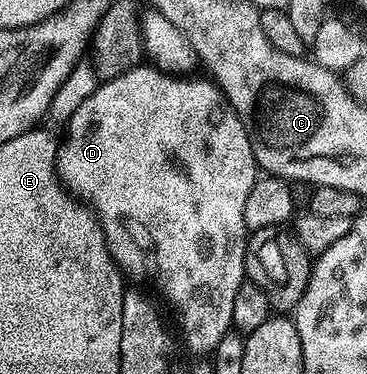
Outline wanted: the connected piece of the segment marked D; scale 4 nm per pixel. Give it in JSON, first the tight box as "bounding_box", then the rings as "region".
{"bounding_box":[56,66,258,354],"region":[[[141,66],[131,68],[126,74],[115,76],[112,80],[103,81],[96,87],[94,94],[90,94],[90,98],[86,98],[86,102],[82,102],[82,106],[78,106],[78,110],[74,110],[72,117],[66,121],[68,133],[65,134],[64,140],[62,136],[56,150],[56,172],[59,173],[65,188],[73,196],[83,200],[100,219],[100,225],[108,243],[108,253],[120,267],[121,273],[129,277],[130,275],[149,276],[164,291],[165,298],[176,307],[176,316],[180,319],[179,335],[183,343],[187,347],[189,344],[193,348],[191,349],[193,353],[208,354],[218,346],[218,342],[222,342],[222,338],[232,328],[234,294],[238,294],[238,286],[246,282],[244,259],[248,249],[250,230],[246,226],[244,215],[246,198],[250,198],[250,190],[254,190],[258,179],[258,165],[243,122],[215,83],[208,78],[182,79],[186,78],[163,72],[155,66]]]}

